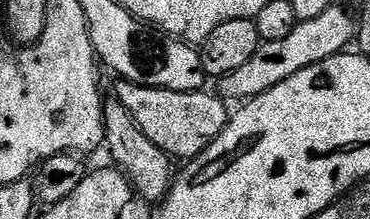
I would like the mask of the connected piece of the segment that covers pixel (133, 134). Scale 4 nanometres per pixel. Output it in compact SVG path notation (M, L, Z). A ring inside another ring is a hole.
M115 95L105 96L103 104L105 123L103 148L108 149L109 155L112 156L111 164L128 176L128 182L139 196L141 193L146 200L153 201L153 203L163 201L172 186L173 158L169 157L166 151L162 151L162 147L157 147L142 132L142 127L138 127L138 123L134 123L134 115L130 115L130 111L126 111L125 105Z

